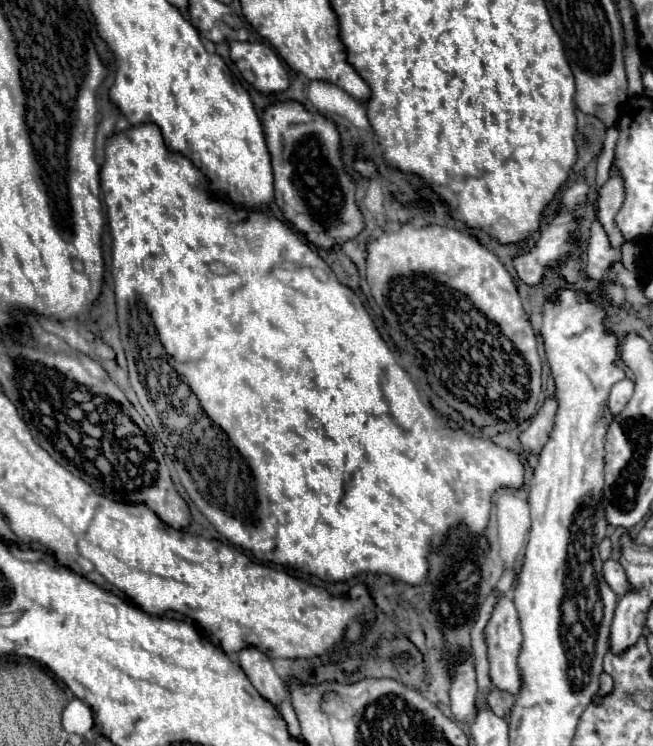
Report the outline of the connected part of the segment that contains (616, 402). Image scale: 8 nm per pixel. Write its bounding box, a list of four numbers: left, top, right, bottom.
[608,378,634,414]

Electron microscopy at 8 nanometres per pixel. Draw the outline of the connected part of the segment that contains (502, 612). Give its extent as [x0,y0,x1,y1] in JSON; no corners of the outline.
[486,596,522,694]

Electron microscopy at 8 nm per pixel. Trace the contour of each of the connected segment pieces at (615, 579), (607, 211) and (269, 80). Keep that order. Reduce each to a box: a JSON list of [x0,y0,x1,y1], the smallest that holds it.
[[604,560,634,596],[598,164,624,248],[230,42,288,94]]

